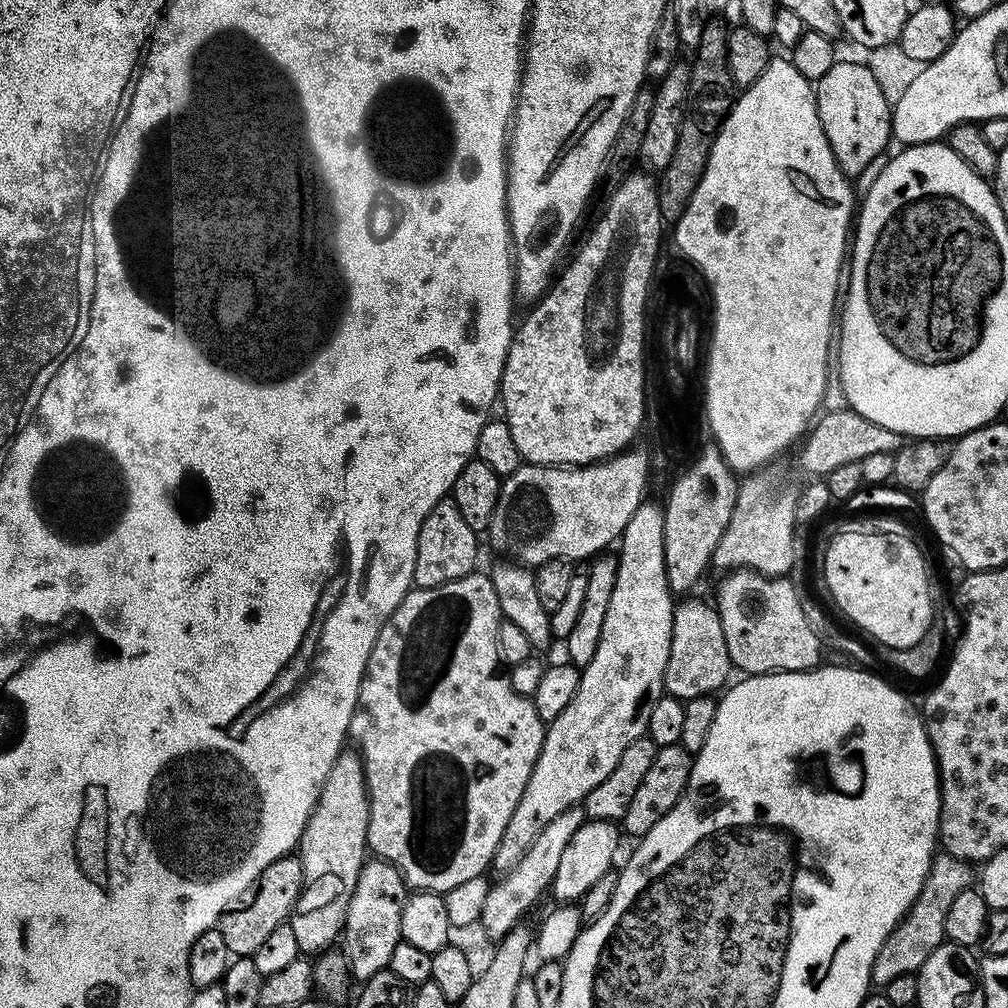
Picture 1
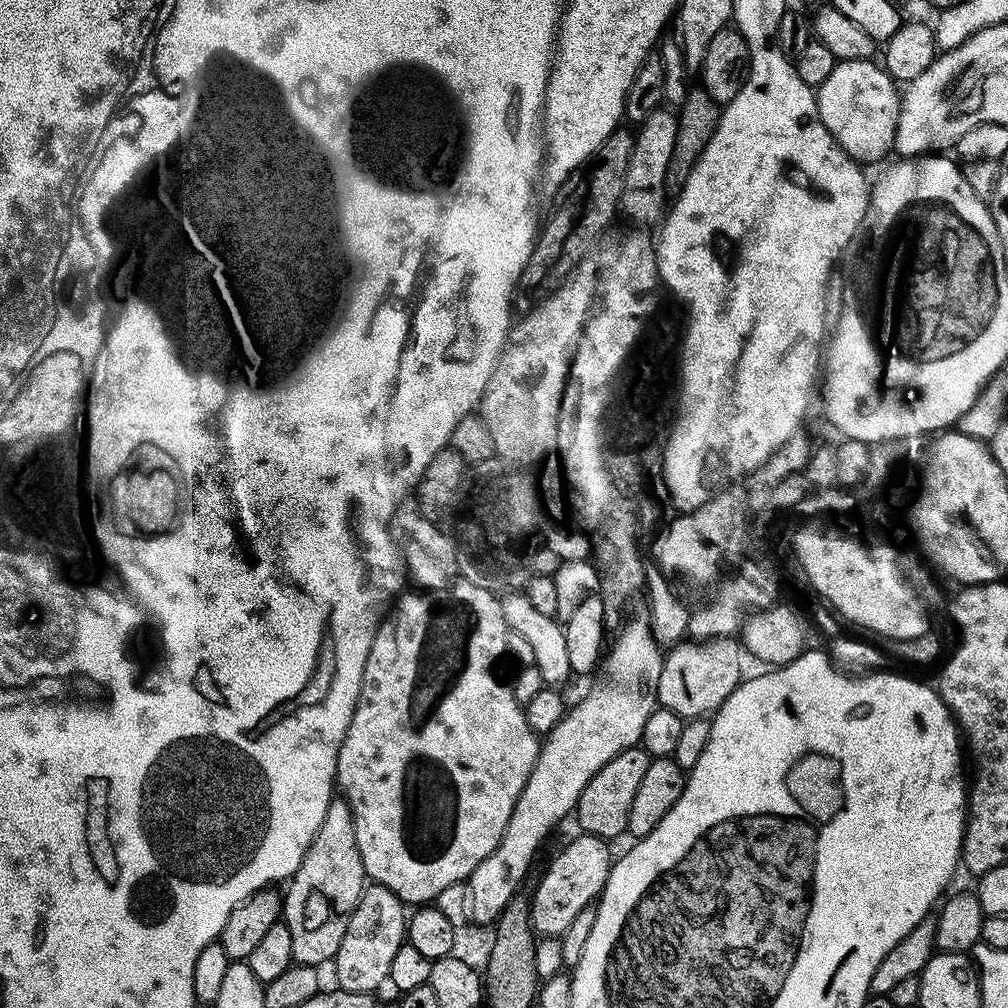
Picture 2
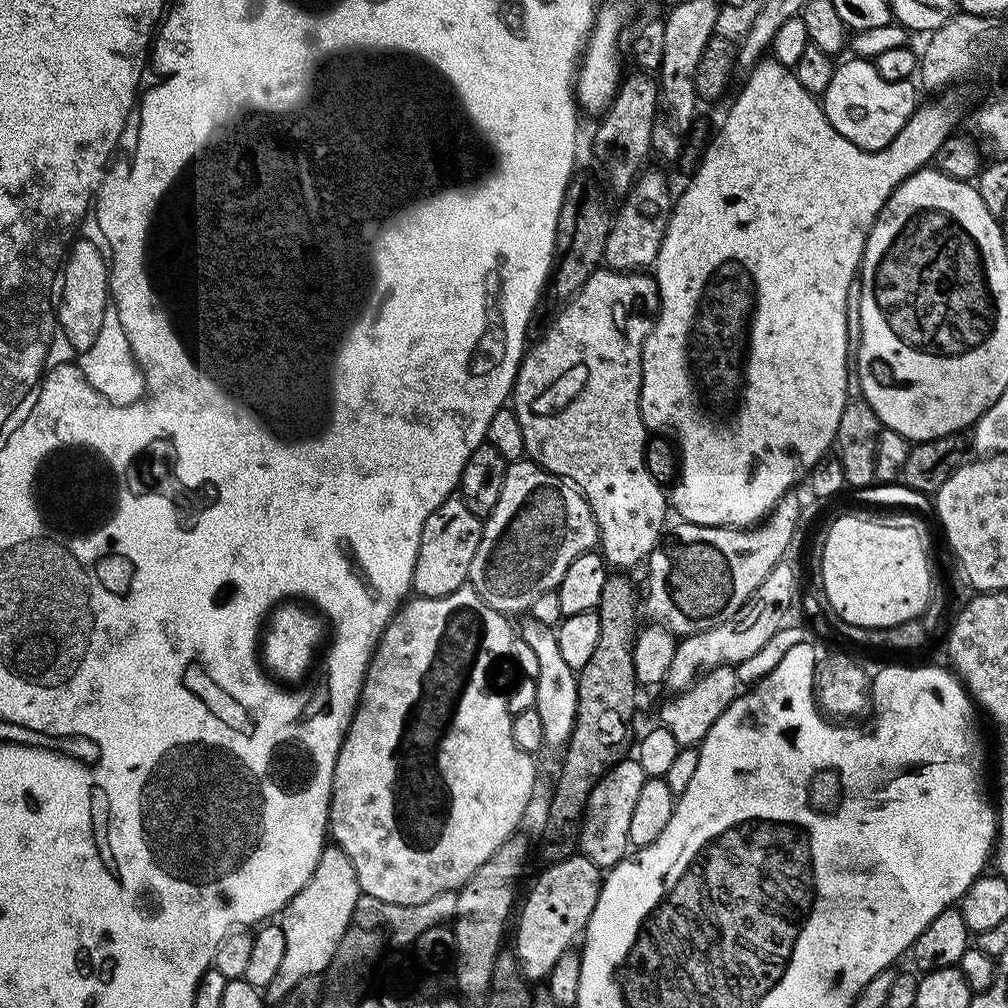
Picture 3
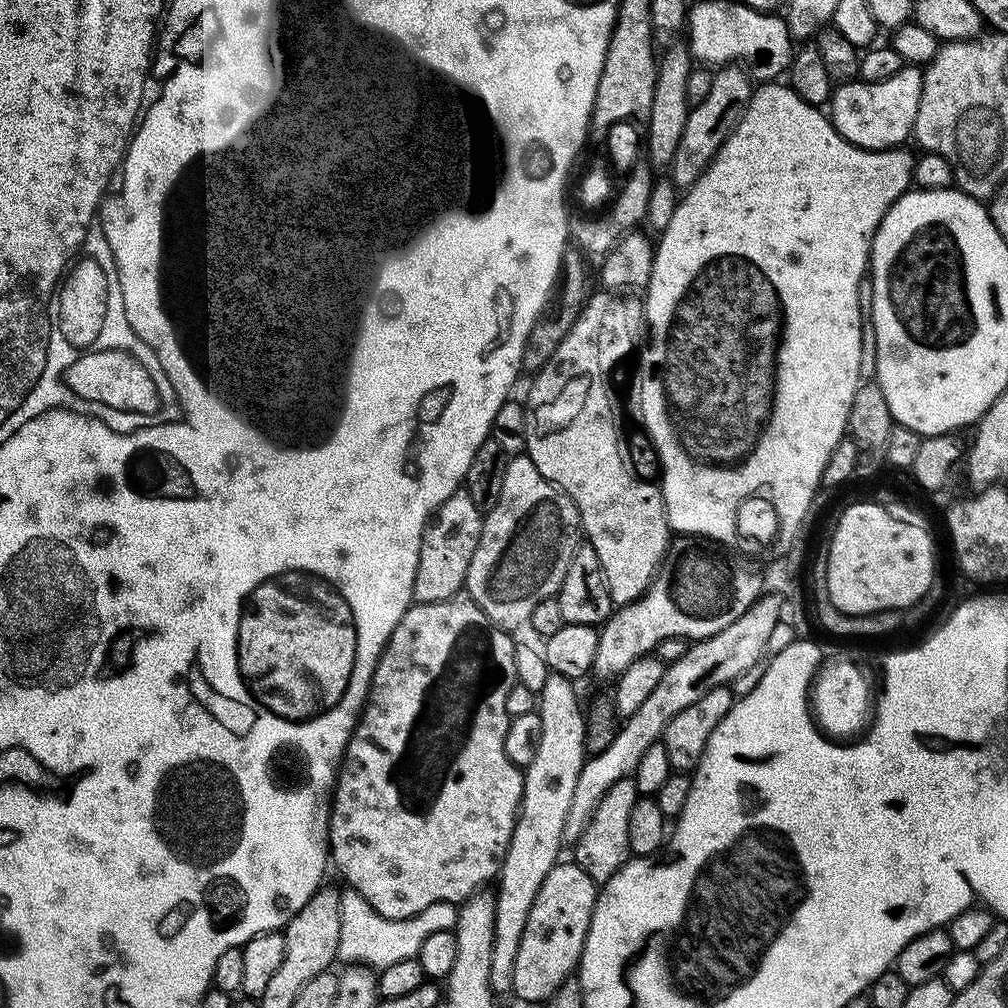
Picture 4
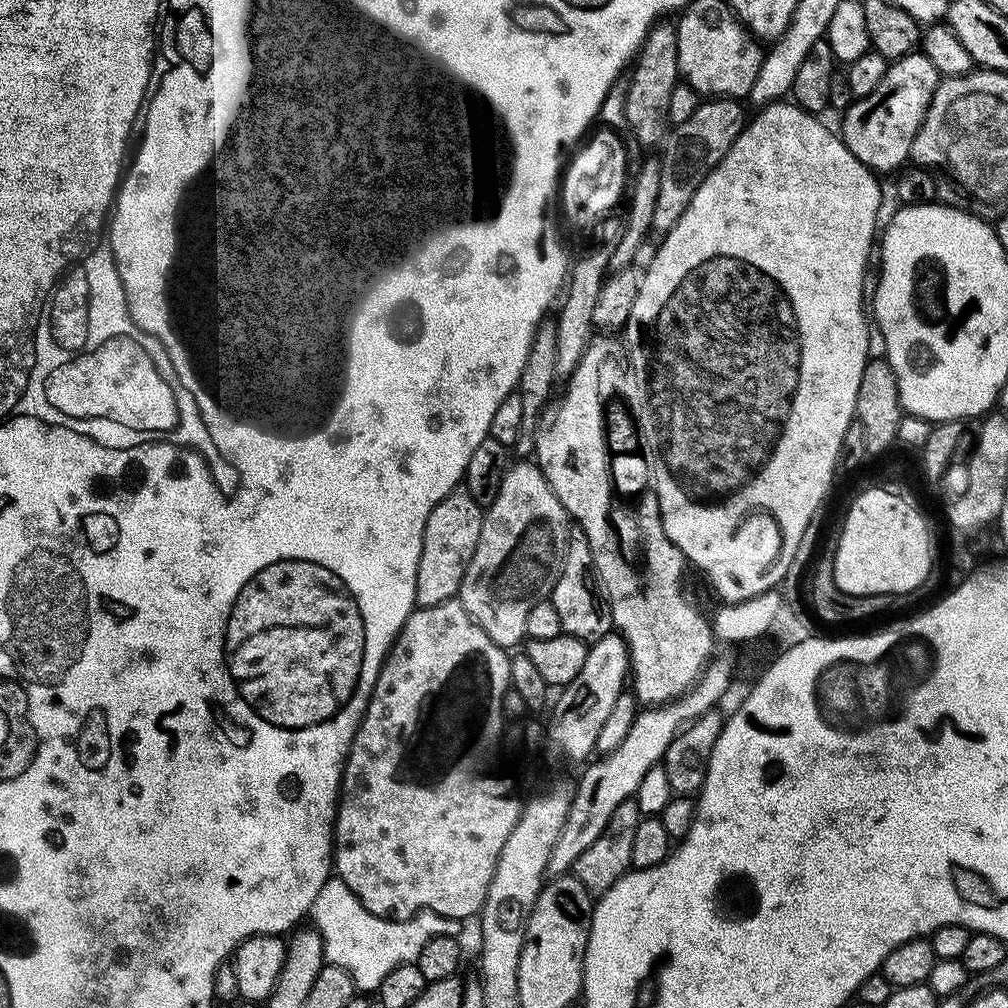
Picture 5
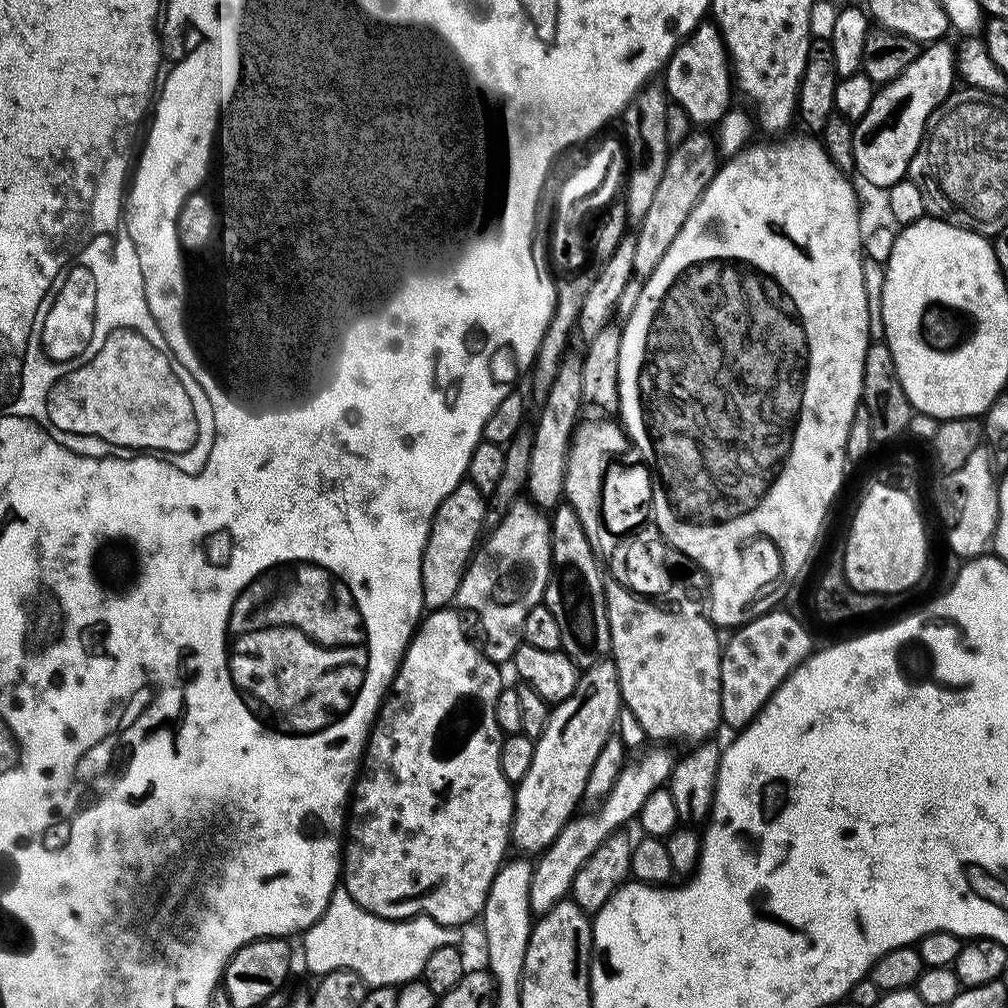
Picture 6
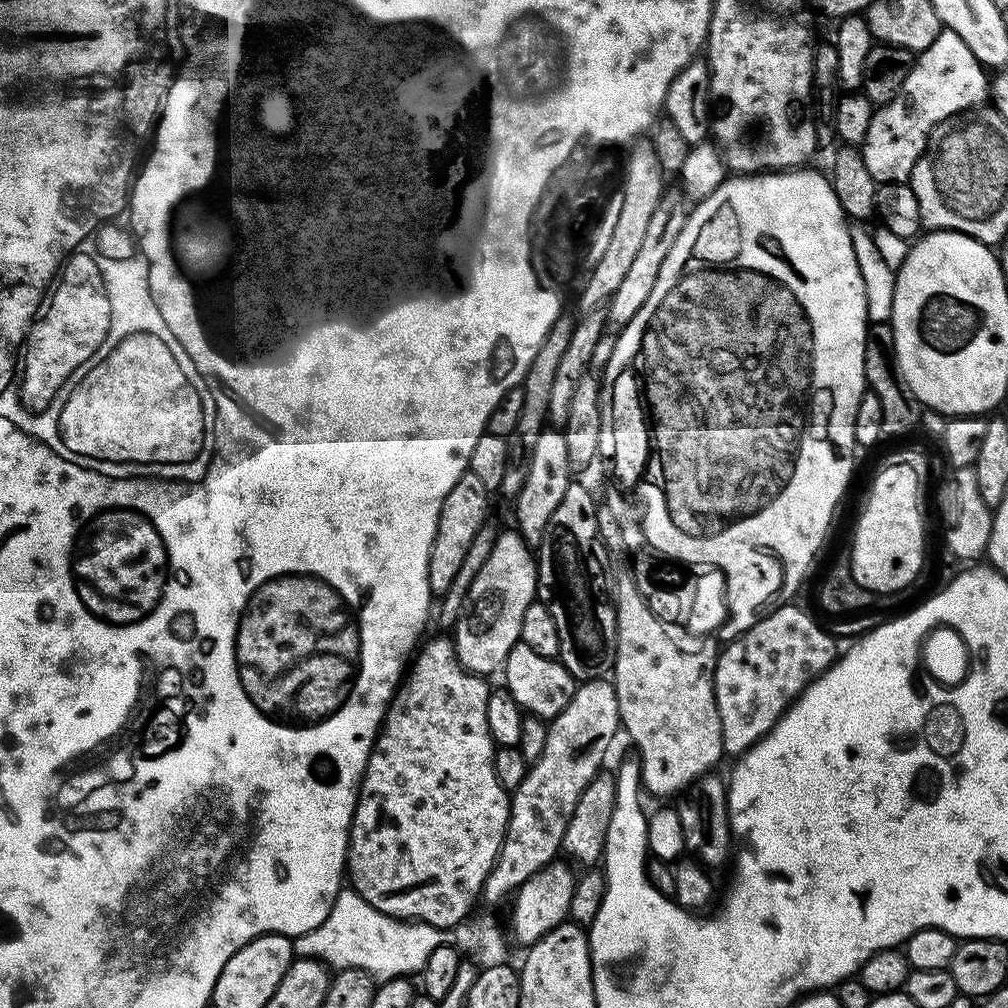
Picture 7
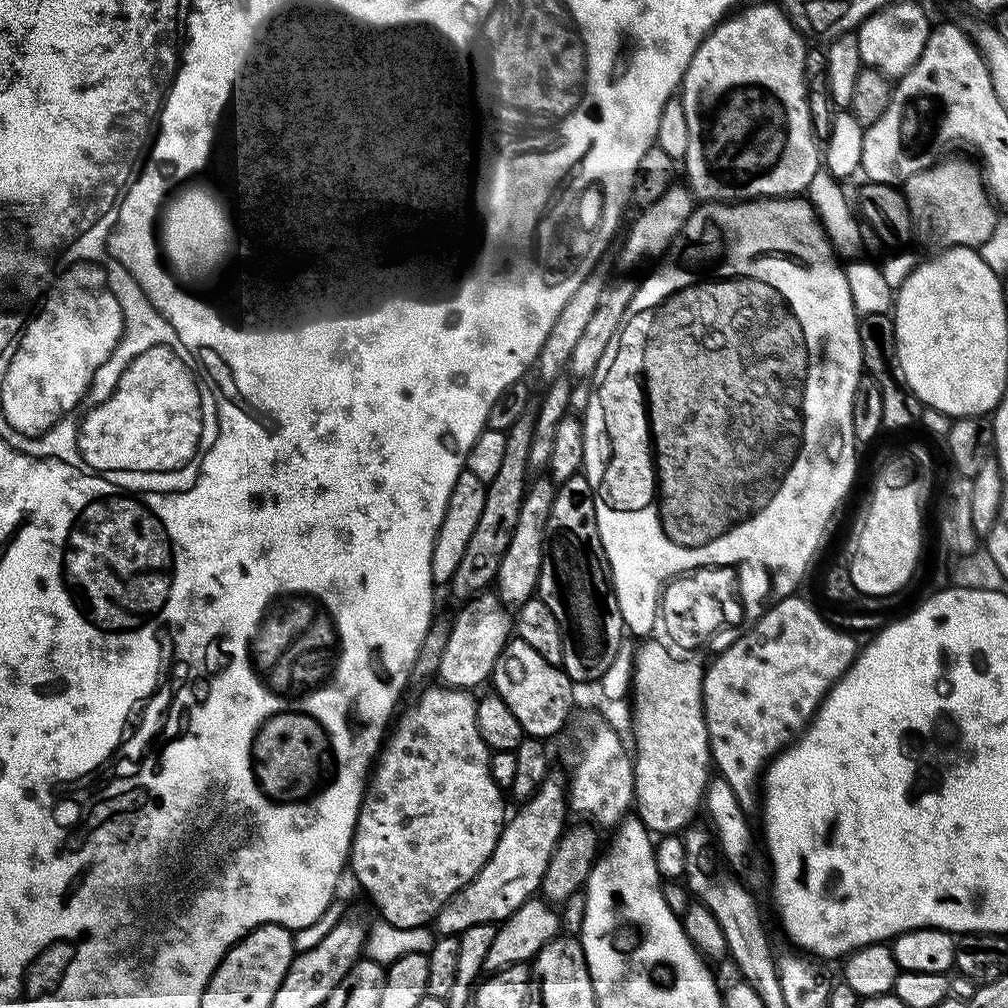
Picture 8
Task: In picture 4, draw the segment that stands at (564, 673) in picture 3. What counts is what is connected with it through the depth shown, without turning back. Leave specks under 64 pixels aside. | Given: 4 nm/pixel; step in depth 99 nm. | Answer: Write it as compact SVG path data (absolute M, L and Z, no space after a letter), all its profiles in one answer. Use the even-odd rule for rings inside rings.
M550 674L546 678L546 686L538 693L542 742L538 742L538 754L524 772L524 799L520 801L520 814L516 818L510 846L500 863L497 888L494 888L496 909L490 982L496 994L512 992L518 942L522 942L522 930L526 930L530 906L534 906L534 898L538 898L538 890L542 890L546 874L550 874L552 867L561 859L560 840L565 839L564 827L574 798L574 785L586 759L586 716L572 688L575 688L573 681L567 676Z

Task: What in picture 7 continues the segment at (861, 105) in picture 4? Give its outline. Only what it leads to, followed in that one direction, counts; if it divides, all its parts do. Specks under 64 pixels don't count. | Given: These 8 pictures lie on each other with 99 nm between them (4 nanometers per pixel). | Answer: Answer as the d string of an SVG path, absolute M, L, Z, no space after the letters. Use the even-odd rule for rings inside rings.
M944 28L929 48L915 57L902 90L888 104L881 104L872 113L870 130L862 145L865 166L877 182L904 182L911 177L920 155L928 149L932 132L944 120L983 105L990 96L990 76L984 65L970 52L969 46L952 29Z

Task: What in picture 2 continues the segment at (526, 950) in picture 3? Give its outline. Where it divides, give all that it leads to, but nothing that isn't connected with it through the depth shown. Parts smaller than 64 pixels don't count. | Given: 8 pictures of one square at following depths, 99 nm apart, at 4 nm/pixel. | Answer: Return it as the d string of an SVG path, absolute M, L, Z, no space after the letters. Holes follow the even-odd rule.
M587 834L577 835L577 840L572 840L552 861L548 864L548 869L544 872L544 877L536 884L536 893L530 896L530 915L532 918L532 927L541 937L559 938L563 936L564 931L578 918L578 913L584 909L587 904L593 903L604 891L608 874L612 870L614 856L608 853L609 845L601 840L599 836L589 836Z

